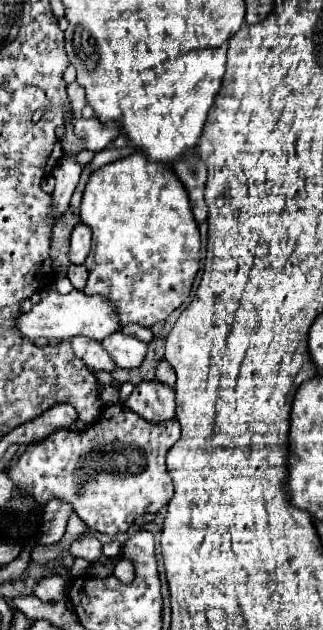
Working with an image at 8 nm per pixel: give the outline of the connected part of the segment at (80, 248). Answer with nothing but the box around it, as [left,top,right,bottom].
[69,223,91,263]

